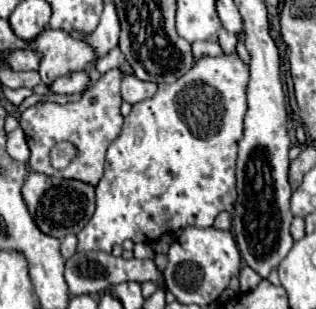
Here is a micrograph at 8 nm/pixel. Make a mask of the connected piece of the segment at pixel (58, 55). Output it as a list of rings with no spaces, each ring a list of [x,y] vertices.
[[[44,30],[32,42],[18,40],[16,48],[36,48],[44,54],[40,62],[44,84],[52,84],[58,76],[64,76],[64,72],[86,70],[94,60],[92,48],[64,30]]]

